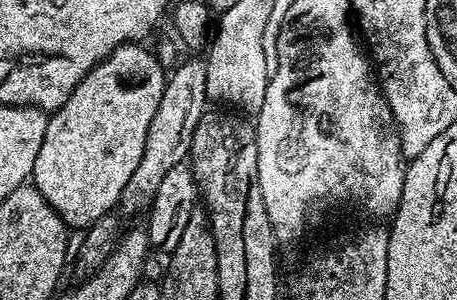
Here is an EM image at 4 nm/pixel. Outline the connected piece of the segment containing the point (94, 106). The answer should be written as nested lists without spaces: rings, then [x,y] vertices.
[[[141,43],[121,44],[116,51],[105,56],[101,62],[85,76],[76,86],[76,90],[72,90],[72,94],[68,98],[68,102],[64,106],[57,108],[47,119],[46,129],[44,130],[44,142],[40,142],[40,154],[36,154],[36,166],[32,183],[35,188],[40,190],[40,194],[47,200],[48,204],[59,215],[59,218],[71,229],[80,228],[79,230],[87,230],[97,222],[97,220],[106,213],[113,213],[119,207],[119,200],[124,193],[124,186],[129,182],[132,174],[136,171],[136,166],[140,166],[140,160],[144,156],[145,139],[148,135],[148,126],[155,117],[156,108],[160,105],[161,95],[164,94],[164,88],[168,77],[167,69],[163,68],[157,55],[153,51],[150,52]]]

